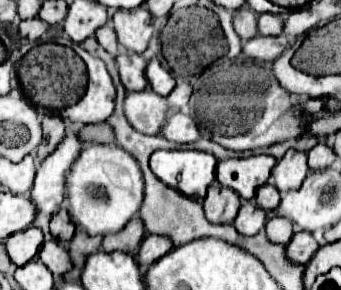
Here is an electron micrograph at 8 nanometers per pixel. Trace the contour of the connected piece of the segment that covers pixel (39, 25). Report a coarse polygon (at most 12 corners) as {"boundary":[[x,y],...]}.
{"boundary":[[40,18],[22,20],[18,34],[28,40],[40,40],[48,24]]}

